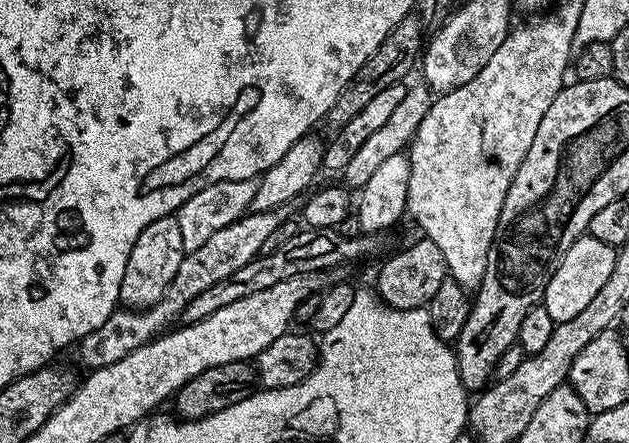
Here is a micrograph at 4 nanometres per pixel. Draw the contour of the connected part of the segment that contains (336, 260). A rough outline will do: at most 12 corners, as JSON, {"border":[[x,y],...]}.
{"border":[[302,228],[191,299],[186,322],[300,273],[345,267],[378,238]]}

